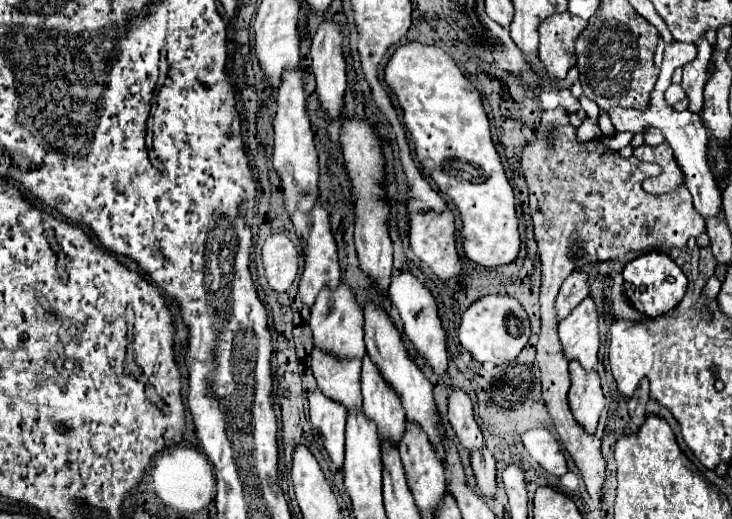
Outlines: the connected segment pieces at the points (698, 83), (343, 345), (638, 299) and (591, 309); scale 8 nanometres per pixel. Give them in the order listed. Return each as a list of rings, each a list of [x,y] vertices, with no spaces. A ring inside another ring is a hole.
[[[705,36],[700,37],[696,46],[698,47],[698,56],[682,68],[684,74],[682,74],[682,84],[680,84],[686,90],[686,96],[690,98],[688,110],[692,110],[692,112],[700,112],[702,110],[704,84],[708,82],[706,66],[708,66],[713,50]]]
[[[340,284],[336,288],[336,292],[320,292],[320,296],[316,298],[316,304],[312,306],[312,314],[310,314],[310,328],[314,334],[314,346],[320,348],[322,352],[332,354],[334,358],[360,358],[366,354],[366,344],[364,344],[364,316],[362,310],[358,308],[358,304],[352,298],[352,292]],[[334,300],[334,308],[328,308],[328,302]]]
[[[652,250],[652,252],[646,252],[646,254],[634,258],[632,262],[628,262],[628,264],[624,266],[622,276],[624,276],[624,292],[626,292],[626,296],[630,298],[632,306],[634,306],[638,312],[642,312],[642,314],[646,314],[646,316],[650,316],[650,318],[668,314],[670,310],[674,310],[674,308],[680,304],[680,300],[682,300],[684,294],[686,294],[686,284],[688,284],[688,280],[686,280],[686,276],[684,276],[684,272],[682,272],[682,270],[676,266],[676,262],[674,262],[668,254],[664,254],[664,252]]]
[[[584,298],[572,314],[560,322],[558,336],[564,358],[578,360],[584,370],[596,370],[598,364],[598,314],[592,298]]]

